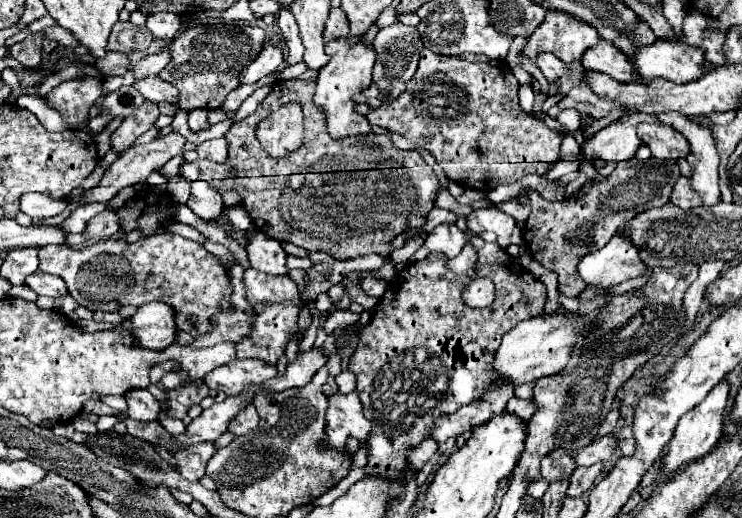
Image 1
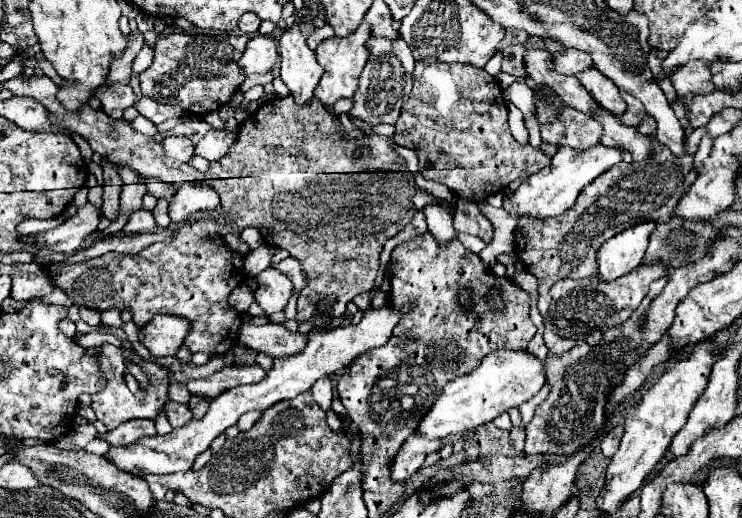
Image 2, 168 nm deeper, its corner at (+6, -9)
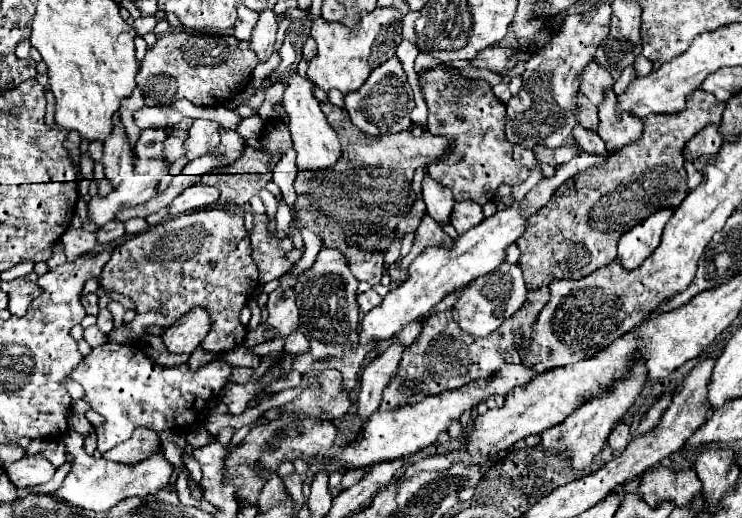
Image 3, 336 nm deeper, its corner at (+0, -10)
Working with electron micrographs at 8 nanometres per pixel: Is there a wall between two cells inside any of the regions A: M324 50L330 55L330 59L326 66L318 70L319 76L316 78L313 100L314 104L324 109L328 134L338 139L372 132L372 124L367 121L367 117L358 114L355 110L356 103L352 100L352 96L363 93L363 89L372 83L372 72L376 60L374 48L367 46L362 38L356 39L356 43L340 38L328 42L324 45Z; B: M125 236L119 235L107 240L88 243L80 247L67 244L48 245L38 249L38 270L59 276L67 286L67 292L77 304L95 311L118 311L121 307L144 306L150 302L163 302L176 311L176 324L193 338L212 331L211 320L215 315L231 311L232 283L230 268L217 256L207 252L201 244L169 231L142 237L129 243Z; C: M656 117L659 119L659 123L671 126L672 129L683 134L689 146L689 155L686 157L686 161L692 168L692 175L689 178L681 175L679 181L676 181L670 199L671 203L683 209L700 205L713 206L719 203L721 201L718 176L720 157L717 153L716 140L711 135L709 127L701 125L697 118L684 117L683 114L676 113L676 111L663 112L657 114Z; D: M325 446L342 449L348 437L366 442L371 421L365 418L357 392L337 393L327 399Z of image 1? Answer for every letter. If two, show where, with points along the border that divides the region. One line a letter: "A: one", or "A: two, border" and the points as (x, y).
A: one
B: one
C: two, border (690, 177), (689, 183), (698, 193), (702, 204)
D: one

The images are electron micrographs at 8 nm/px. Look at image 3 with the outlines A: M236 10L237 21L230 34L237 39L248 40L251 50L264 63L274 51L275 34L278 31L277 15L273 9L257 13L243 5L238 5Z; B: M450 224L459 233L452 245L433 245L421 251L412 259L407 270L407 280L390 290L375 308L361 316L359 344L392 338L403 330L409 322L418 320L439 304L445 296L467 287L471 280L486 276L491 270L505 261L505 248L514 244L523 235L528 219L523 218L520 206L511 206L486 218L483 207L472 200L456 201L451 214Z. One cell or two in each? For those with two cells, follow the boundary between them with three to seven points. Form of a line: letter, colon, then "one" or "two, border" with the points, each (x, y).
A: two, border (259, 13), (253, 26), (248, 39)
B: two, border (485, 218), (477, 225), (459, 234)

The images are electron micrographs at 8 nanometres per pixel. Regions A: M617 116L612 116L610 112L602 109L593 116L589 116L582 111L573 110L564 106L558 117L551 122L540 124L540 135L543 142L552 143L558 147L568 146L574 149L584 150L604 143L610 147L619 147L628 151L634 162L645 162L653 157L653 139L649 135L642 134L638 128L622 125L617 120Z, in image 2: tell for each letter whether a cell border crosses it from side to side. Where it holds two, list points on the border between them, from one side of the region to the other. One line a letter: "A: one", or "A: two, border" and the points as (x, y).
A: two, border (591, 116), (595, 117), (601, 124), (601, 141)

